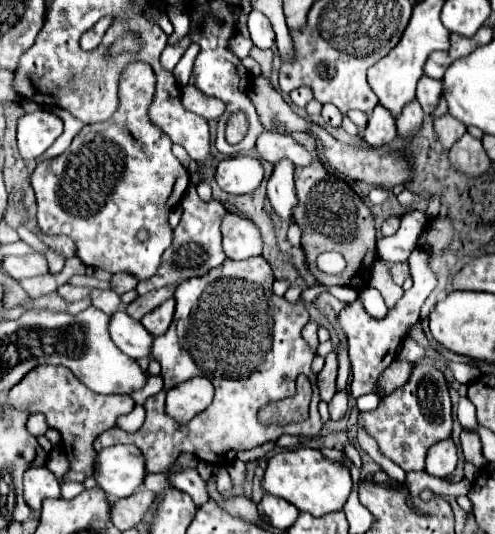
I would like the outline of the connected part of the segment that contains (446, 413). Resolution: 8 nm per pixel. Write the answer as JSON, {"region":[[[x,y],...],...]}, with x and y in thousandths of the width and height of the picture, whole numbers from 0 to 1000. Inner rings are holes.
{"region":[[[865,678],[836,682],[824,715],[780,742],[756,772],[731,772],[727,794],[760,820],[768,846],[812,880],[857,880],[865,839],[913,813],[913,753],[897,700]]]}

